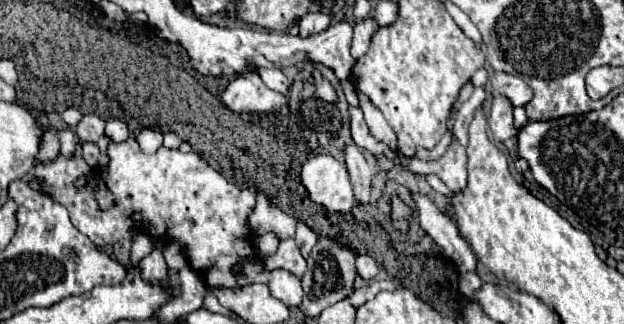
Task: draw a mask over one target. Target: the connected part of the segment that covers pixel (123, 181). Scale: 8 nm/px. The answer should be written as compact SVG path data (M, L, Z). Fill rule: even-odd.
M129 137L123 143L109 143L109 169L107 171L93 171L89 169L89 165L85 163L85 159L77 153L75 157L67 159L67 157L59 157L57 161L49 163L49 165L35 165L31 169L31 175L37 179L43 179L43 183L39 185L39 181L31 181L29 185L37 191L43 191L47 195L51 195L55 201L63 203L71 215L73 225L85 233L93 243L97 245L105 245L111 243L115 247L115 253L119 257L119 261L123 265L129 263L129 249L131 249L131 229L147 229L147 233L157 235L161 241L173 241L179 239L185 245L185 255L189 259L191 269L205 281L205 285L209 287L243 287L247 283L267 283L271 287L271 295L279 301L283 301L285 305L299 305L301 303L301 283L299 279L285 271L285 269L275 269L275 271L267 271L263 265L255 263L253 257L257 255L255 245L253 245L253 235L249 229L249 215L251 209L255 205L255 189L247 187L241 189L235 183L227 181L219 171L215 171L207 161L203 161L197 153L181 153L179 149L167 149L161 147L157 153L147 155L139 149L135 137ZM81 175L91 177L91 183L83 189L75 189L73 181ZM243 263L243 269L237 273L235 265Z

